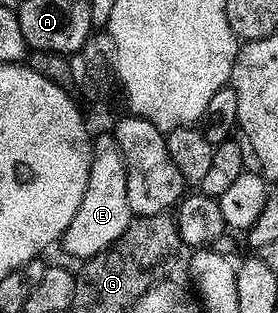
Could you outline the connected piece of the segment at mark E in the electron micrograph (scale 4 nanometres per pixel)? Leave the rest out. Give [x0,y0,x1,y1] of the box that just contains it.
[59,134,134,261]

